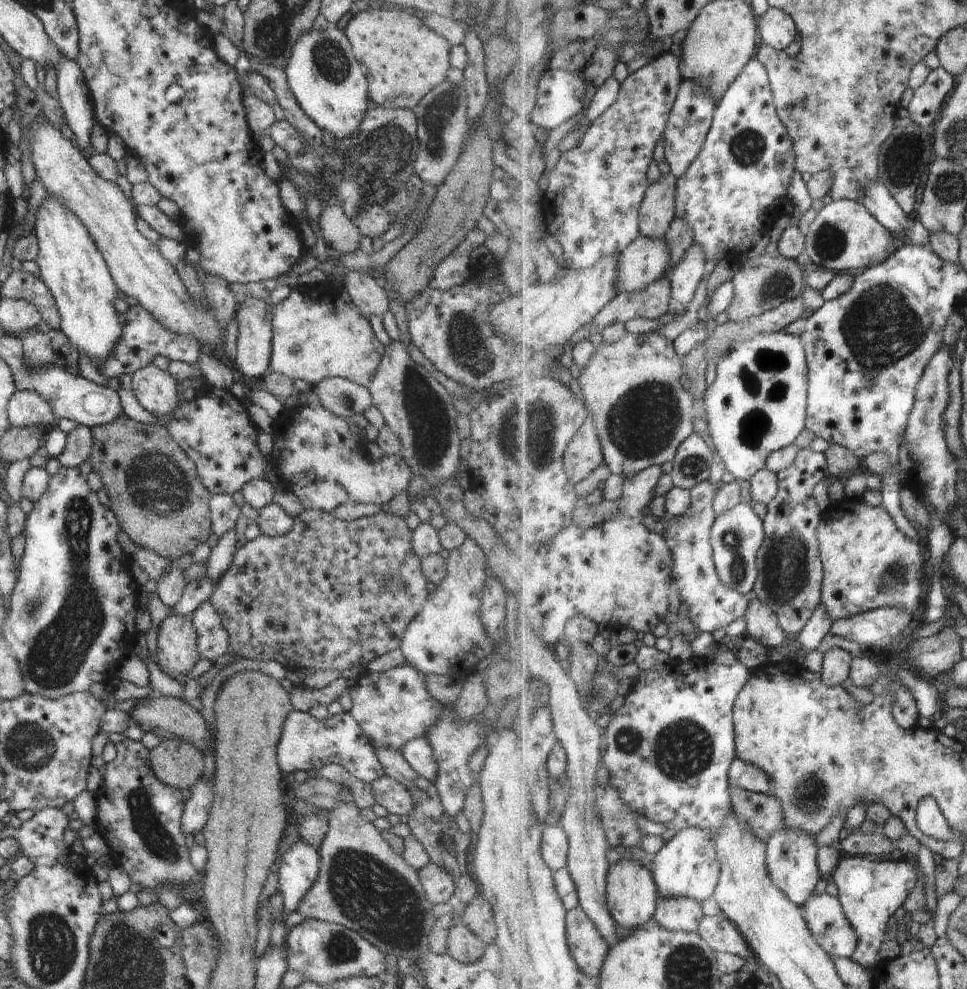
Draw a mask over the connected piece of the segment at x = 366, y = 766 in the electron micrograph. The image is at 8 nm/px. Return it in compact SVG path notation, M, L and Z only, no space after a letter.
M292 710L286 716L282 726L281 737L277 746L278 766L286 776L298 771L319 770L326 764L341 764L353 779L362 782L374 782L378 776L385 774L371 741L366 738L355 718L349 712L328 716L318 720L308 711Z

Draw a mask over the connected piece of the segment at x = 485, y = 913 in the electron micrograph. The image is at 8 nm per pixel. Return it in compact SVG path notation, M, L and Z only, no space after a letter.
M481 894L474 897L474 900L466 906L462 920L476 934L476 938L480 936L480 940L486 946L494 943L497 926L490 904Z

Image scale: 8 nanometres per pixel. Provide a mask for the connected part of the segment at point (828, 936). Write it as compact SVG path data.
M827 892L812 894L804 908L816 940L834 956L852 959L858 950L858 934L846 910L842 910L840 897Z

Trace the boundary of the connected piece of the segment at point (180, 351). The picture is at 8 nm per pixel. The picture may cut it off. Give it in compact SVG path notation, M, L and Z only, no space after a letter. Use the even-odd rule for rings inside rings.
M140 305L130 306L127 312L127 318L122 325L122 336L114 348L114 352L108 356L108 360L100 362L98 372L104 377L112 378L121 374L133 375L137 370L144 368L152 363L154 356L164 356L169 361L180 360L188 364L194 364L199 359L200 349L203 345L188 334L174 334L166 330L160 322L156 322L150 312L146 312Z

